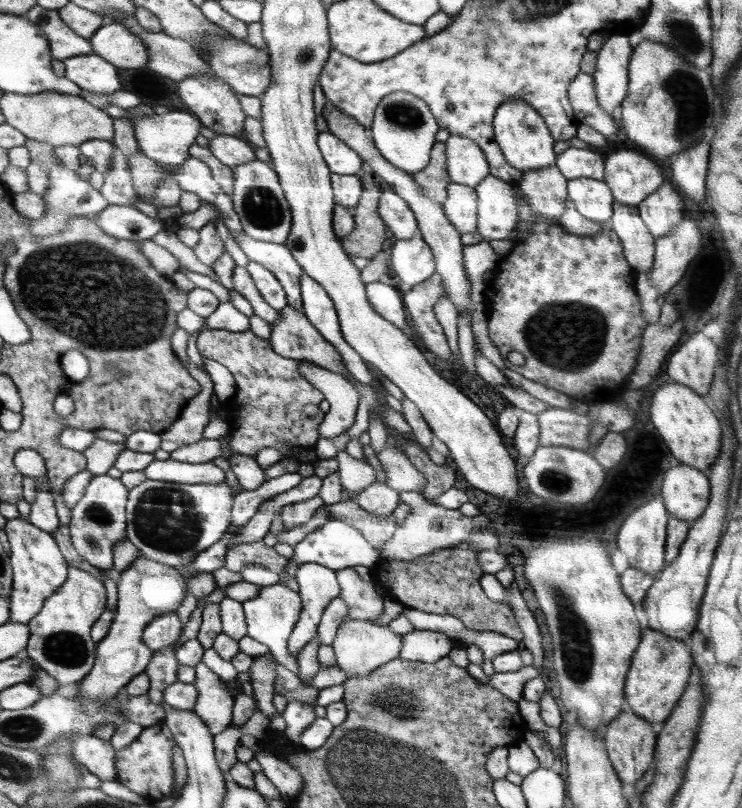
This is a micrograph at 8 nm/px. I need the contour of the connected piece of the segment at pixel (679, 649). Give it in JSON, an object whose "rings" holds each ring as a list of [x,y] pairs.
{"rings":[[[652,628],[643,630],[641,641],[633,654],[625,680],[626,707],[651,724],[665,722],[688,685],[694,665],[693,655],[688,653],[684,641],[676,640],[664,632]]]}

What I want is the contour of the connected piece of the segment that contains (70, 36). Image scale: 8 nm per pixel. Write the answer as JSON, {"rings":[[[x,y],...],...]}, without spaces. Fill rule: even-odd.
{"rings":[[[36,6],[30,8],[23,16],[46,33],[53,59],[64,62],[74,56],[93,53],[89,39],[74,32],[61,19],[57,10]]]}

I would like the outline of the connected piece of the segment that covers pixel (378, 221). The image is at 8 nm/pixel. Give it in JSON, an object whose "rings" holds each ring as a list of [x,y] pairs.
{"rings":[[[367,169],[360,176],[362,195],[356,205],[356,214],[353,216],[355,227],[351,234],[340,238],[340,244],[344,252],[351,257],[371,259],[382,252],[387,226],[377,211],[382,196],[382,189],[377,181],[378,176],[369,173]]]}

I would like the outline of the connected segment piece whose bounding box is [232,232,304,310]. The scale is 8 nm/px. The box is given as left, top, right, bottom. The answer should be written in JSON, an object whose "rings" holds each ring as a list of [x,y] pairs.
{"rings":[[[244,232],[232,237],[249,260],[265,266],[276,276],[285,290],[287,305],[301,310],[300,277],[304,272],[288,247],[284,243],[256,240]]]}

